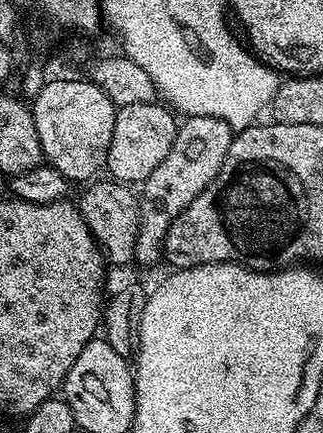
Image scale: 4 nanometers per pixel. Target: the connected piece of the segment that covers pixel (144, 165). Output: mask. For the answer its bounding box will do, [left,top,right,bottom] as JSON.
[107,102,178,186]

